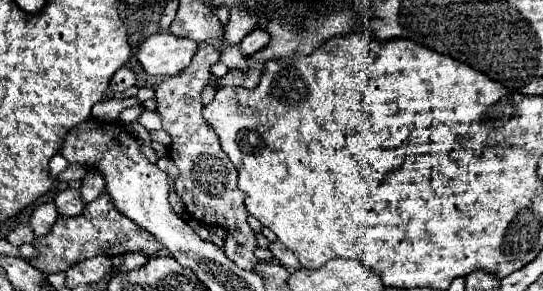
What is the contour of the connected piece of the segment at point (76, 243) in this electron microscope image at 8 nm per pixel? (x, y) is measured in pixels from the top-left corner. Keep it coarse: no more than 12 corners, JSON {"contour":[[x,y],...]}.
{"contour":[[105,192],[57,218],[33,246],[45,274],[65,262],[163,248]]}

